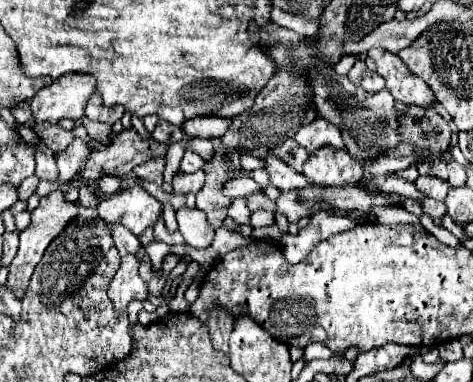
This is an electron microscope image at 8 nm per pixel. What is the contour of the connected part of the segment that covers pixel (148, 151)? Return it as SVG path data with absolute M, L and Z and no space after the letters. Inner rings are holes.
M134 128L124 130L104 148L92 150L88 160L78 168L72 180L88 180L94 182L104 174L120 174L128 176L134 166L144 164L156 156L166 156L168 146L156 140L142 140Z

